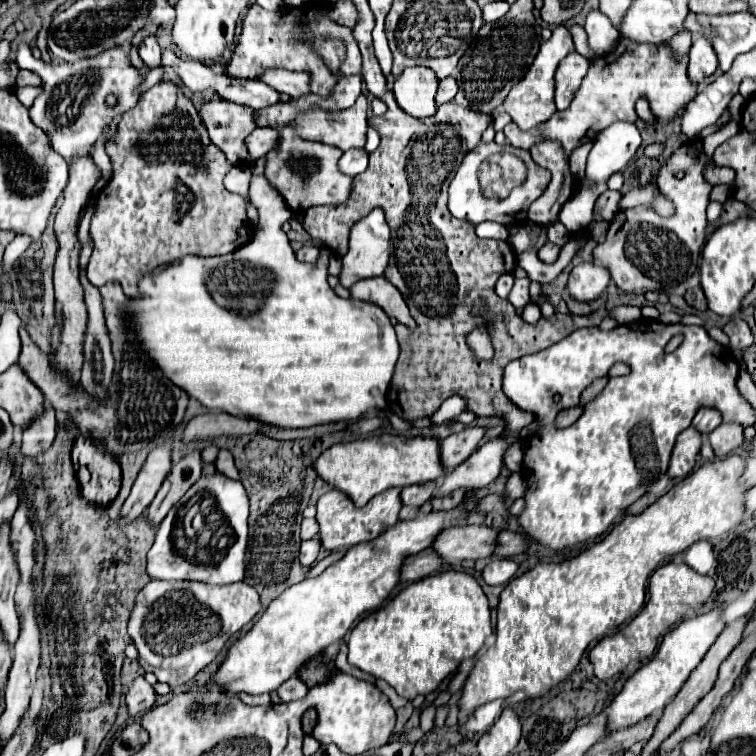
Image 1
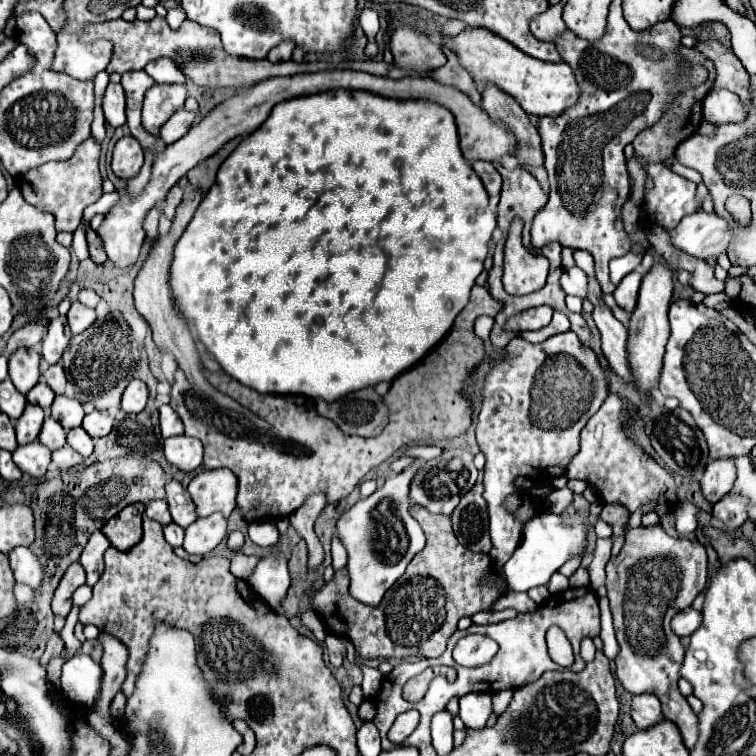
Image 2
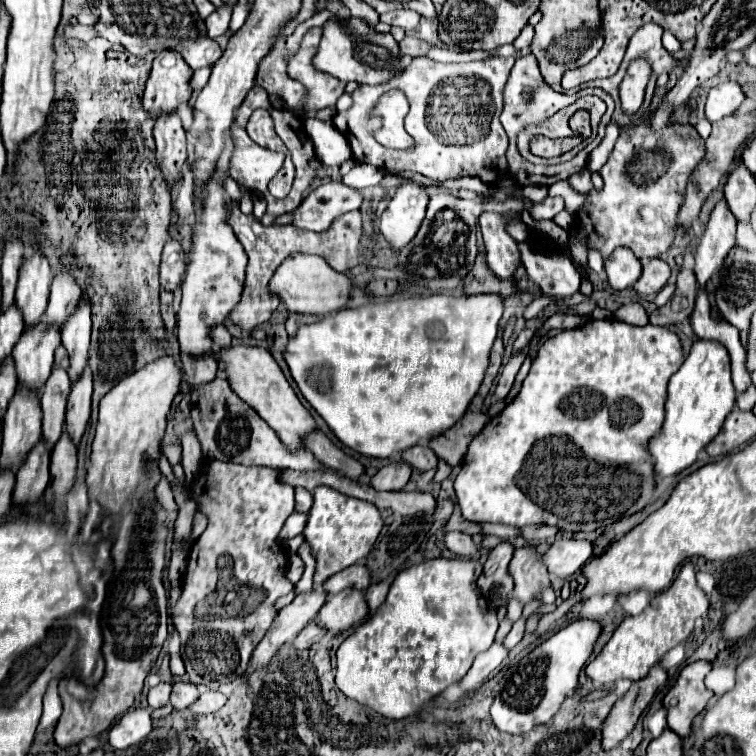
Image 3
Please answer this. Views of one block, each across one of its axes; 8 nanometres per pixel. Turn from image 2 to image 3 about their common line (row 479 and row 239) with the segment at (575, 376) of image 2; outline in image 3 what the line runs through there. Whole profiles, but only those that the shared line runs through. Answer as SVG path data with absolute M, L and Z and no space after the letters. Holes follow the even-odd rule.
M482 212L480 214L480 232L486 244L486 262L490 272L498 280L510 278L520 266L520 248L518 242L506 232L508 222L520 220L520 214L514 218L502 216L498 212Z

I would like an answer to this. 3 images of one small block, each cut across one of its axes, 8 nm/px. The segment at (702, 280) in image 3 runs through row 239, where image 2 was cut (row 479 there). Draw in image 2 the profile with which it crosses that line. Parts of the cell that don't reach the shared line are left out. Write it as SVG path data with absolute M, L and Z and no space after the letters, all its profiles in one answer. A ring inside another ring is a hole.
M718 458L710 462L700 482L704 498L710 504L716 504L724 494L732 490L734 480L736 480L736 464L732 458Z

